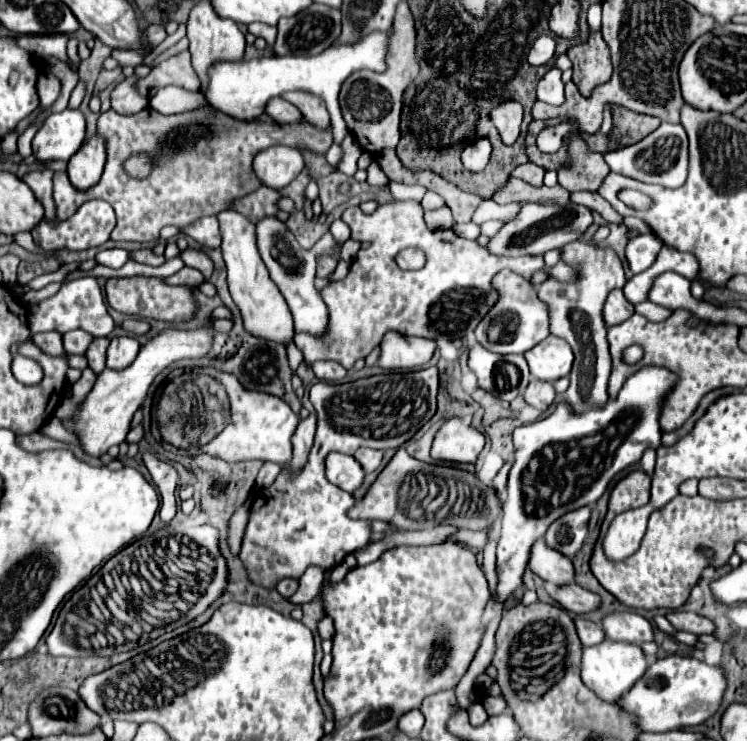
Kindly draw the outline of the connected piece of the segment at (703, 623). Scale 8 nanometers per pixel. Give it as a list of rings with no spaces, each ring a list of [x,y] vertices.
[[[673,611],[667,615],[667,619],[681,631],[689,631],[695,635],[715,635],[717,627],[713,621],[709,621],[707,617],[701,617],[697,613],[683,613],[683,611]]]

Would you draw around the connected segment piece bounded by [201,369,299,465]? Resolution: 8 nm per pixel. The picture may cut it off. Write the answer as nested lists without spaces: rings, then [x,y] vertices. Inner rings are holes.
[[[211,369],[211,377],[221,381],[221,385],[227,391],[227,397],[231,403],[231,421],[213,441],[203,445],[201,451],[213,457],[221,457],[231,463],[247,461],[247,459],[261,459],[261,461],[273,461],[273,463],[285,465],[293,457],[291,437],[299,423],[299,417],[291,411],[291,407],[275,395],[243,389],[241,383],[227,373]]]

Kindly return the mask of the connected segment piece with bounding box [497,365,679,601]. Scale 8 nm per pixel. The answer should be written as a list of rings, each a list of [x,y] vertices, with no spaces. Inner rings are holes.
[[[645,365],[635,371],[621,387],[615,399],[609,399],[603,407],[593,407],[585,413],[575,413],[567,399],[563,399],[557,409],[535,423],[521,425],[513,431],[515,443],[515,463],[509,471],[507,481],[507,497],[503,501],[503,517],[501,517],[501,539],[497,543],[497,573],[499,573],[499,587],[497,593],[505,601],[523,581],[523,573],[529,567],[529,551],[537,543],[537,539],[545,537],[549,525],[571,513],[573,509],[595,505],[597,499],[607,491],[611,479],[621,473],[623,469],[639,463],[645,449],[657,449],[661,445],[661,407],[665,397],[675,389],[677,375],[671,369]]]

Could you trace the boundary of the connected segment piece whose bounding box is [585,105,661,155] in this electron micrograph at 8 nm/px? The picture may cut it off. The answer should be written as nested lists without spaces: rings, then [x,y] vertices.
[[[611,105],[613,113],[613,131],[605,137],[601,135],[585,135],[589,151],[591,153],[609,153],[613,149],[623,149],[629,145],[635,145],[635,141],[645,139],[649,133],[653,133],[661,121],[651,115],[635,113],[631,109]]]

